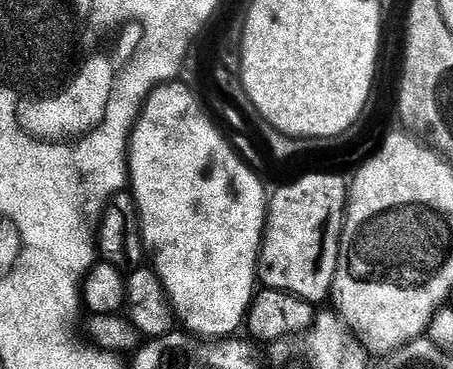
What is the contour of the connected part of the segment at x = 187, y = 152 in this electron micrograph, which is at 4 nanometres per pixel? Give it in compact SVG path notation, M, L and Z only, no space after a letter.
M170 86L170 89L159 90L152 99L142 103L141 113L136 121L135 129L131 132L129 143L129 186L135 189L135 202L139 205L139 222L143 225L143 242L151 253L153 269L167 289L171 304L180 323L183 322L195 334L200 334L201 339L208 340L212 335L226 339L234 335L235 329L244 325L247 310L251 306L251 299L257 293L257 267L259 264L259 247L263 242L263 227L267 225L267 208L262 201L260 188L256 185L255 178L235 161L227 146L220 142L219 136L211 130L211 126L204 122L203 115L196 109L191 95L179 86Z

